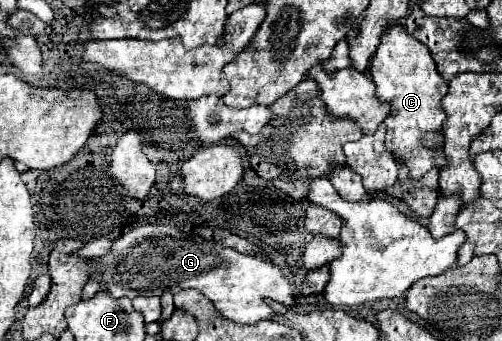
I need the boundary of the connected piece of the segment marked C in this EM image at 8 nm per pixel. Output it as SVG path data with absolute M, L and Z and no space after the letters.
M389 23L371 59L369 71L377 85L377 97L381 101L391 101L391 111L385 119L387 149L391 149L399 161L407 163L409 175L413 179L421 179L431 167L445 167L447 161L443 157L443 151L431 151L429 147L421 145L423 133L441 131L441 125L445 121L441 99L447 93L447 83L437 73L429 49L413 39L413 35L409 35L405 27L401 27L401 23Z

